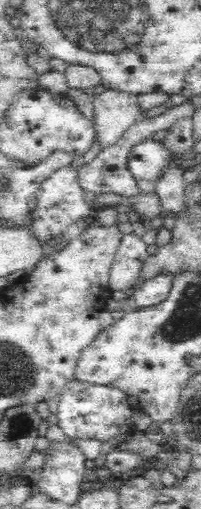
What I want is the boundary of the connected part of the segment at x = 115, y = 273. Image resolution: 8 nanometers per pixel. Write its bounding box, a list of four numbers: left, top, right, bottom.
[109,233,147,290]

